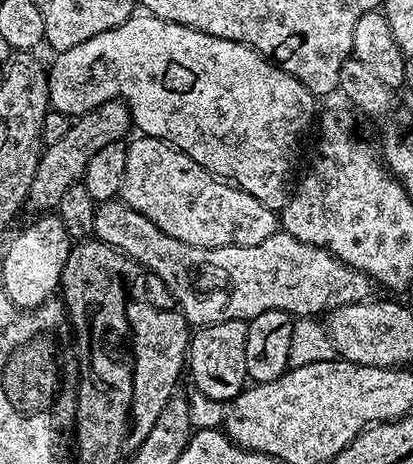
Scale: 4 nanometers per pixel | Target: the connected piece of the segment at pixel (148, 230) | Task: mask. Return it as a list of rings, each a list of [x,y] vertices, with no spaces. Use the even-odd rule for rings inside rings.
[[[117,197],[105,199],[95,208],[93,229],[91,234],[99,242],[139,263],[153,276],[164,282],[164,287],[176,298],[175,306],[193,328],[209,327],[218,321],[242,319],[251,321],[270,309],[286,311],[293,317],[316,317],[323,313],[331,313],[347,303],[365,302],[373,294],[374,284],[367,275],[343,263],[337,255],[331,255],[326,249],[315,247],[313,243],[298,241],[298,237],[277,233],[266,237],[266,241],[258,241],[258,245],[249,247],[199,247],[186,245],[186,241],[178,241],[178,237],[170,237],[170,233],[162,233],[150,217],[142,217],[138,209],[130,209],[124,200]]]

